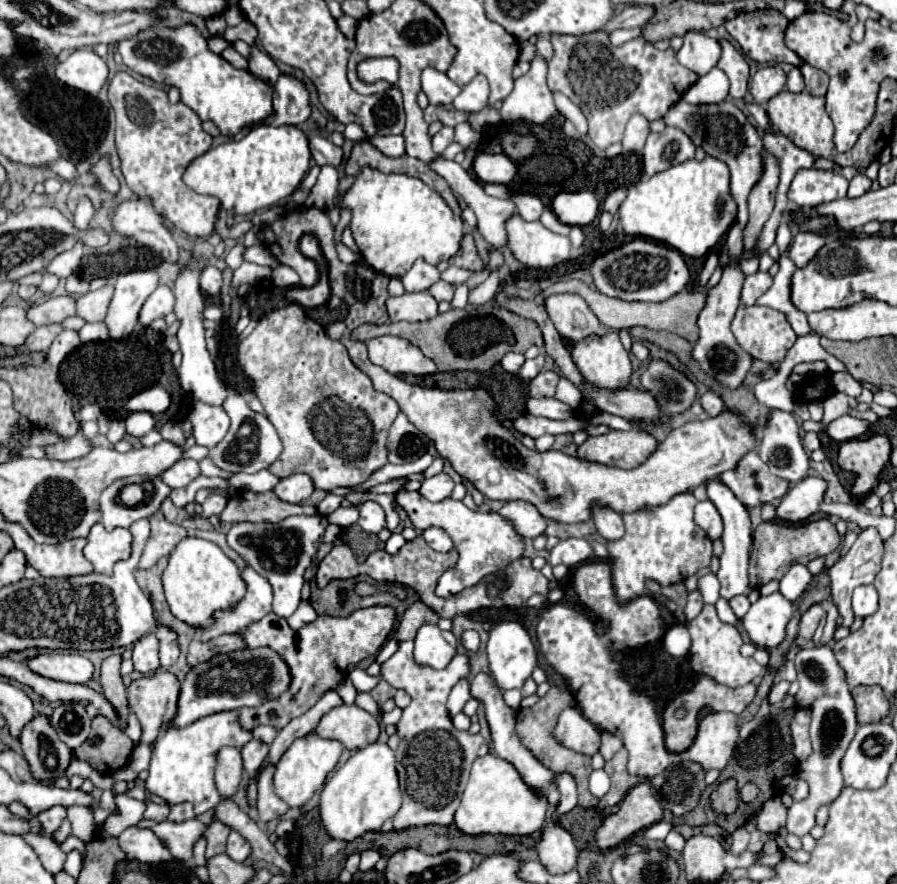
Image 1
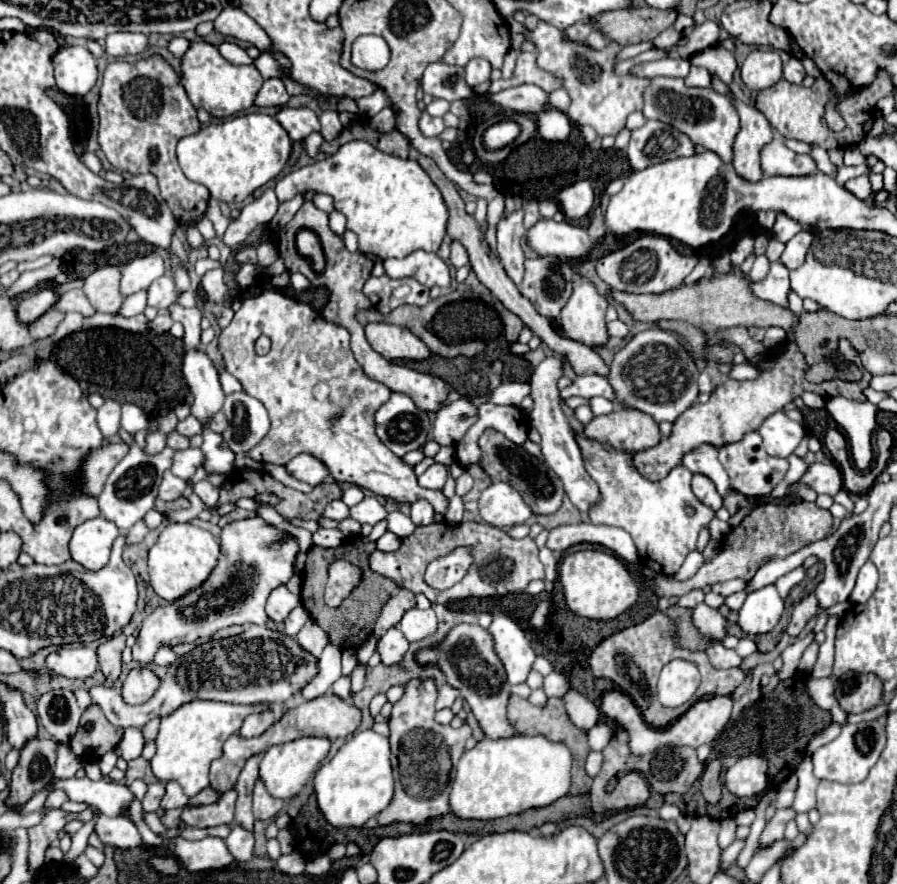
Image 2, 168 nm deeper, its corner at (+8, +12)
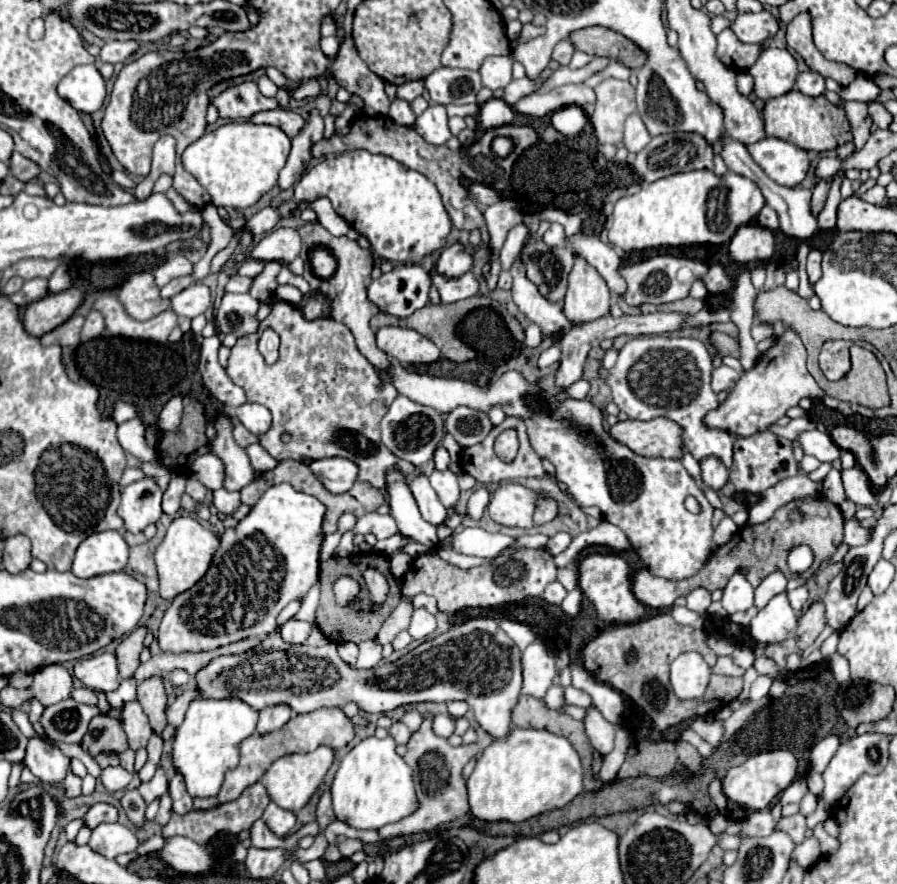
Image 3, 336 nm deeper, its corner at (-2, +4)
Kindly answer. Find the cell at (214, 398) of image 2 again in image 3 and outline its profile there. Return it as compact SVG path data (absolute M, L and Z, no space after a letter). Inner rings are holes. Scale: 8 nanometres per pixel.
M220 416L214 426L218 430L218 436L212 440L212 452L216 456L222 456L222 462L226 464L224 488L230 492L240 492L254 480L254 470L244 448L240 448L232 438L232 418Z

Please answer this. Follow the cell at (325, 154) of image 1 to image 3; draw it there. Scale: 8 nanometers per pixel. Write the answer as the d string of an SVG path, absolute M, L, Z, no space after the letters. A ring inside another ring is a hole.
M276 108L276 110L266 110L266 112L258 112L250 118L252 124L272 124L278 126L282 132L286 132L290 138L294 138L304 124L304 118L298 116L292 110L286 108Z

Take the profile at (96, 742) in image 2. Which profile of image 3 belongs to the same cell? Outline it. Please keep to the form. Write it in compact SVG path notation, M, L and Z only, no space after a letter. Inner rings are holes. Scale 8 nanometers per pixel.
M100 714L90 722L88 732L82 738L80 746L88 754L98 754L102 750L122 754L128 748L128 738L126 738L126 732L124 732L120 720L106 716L106 714Z

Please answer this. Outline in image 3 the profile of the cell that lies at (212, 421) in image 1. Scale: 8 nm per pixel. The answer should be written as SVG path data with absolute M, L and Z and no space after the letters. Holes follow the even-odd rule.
M240 422L234 424L234 440L240 444L240 446L248 446L248 444L256 444L258 442L258 436L254 436L250 430L246 430Z

